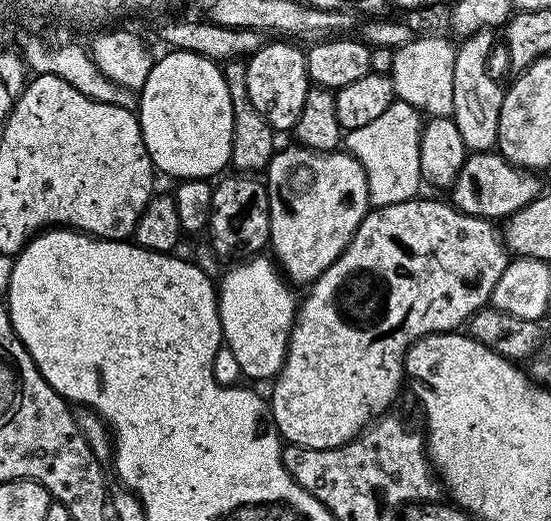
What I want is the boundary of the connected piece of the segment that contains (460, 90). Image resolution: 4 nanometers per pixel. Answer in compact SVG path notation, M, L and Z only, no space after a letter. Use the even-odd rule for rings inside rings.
M489 28L480 29L463 38L457 46L453 72L452 118L467 150L489 152L495 148L498 119L504 102L505 88L488 73L488 57L494 45L493 33Z

